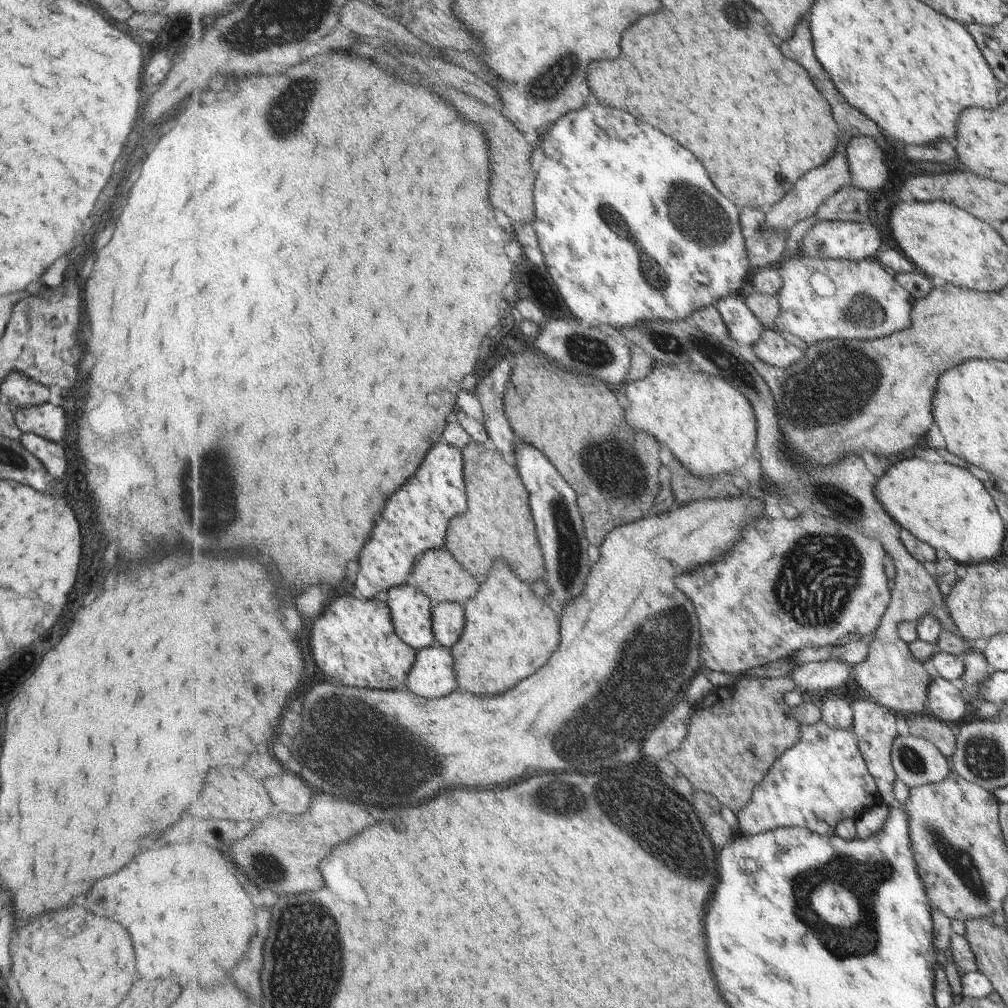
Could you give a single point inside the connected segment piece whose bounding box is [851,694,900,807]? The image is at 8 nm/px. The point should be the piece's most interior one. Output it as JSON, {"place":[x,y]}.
{"place":[874,727]}

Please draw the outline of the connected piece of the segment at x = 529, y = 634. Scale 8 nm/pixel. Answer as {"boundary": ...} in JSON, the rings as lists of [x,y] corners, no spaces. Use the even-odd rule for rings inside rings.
{"boundary":[[[505,559],[497,562],[499,564],[495,564],[495,568],[491,568],[491,576],[483,584],[483,588],[480,588],[479,592],[465,604],[466,627],[459,642],[452,647],[456,660],[456,671],[459,674],[459,684],[479,696],[503,694],[503,692],[515,688],[519,682],[523,682],[525,678],[529,678],[531,674],[541,670],[549,662],[551,654],[561,644],[560,616],[543,597],[533,592],[532,584],[523,582],[515,574],[515,570]]]}

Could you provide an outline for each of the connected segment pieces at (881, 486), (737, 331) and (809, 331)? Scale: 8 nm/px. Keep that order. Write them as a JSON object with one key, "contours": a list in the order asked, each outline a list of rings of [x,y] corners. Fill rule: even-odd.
{"contours":[[[[914,455],[889,465],[873,483],[872,493],[897,526],[935,550],[947,552],[956,563],[966,566],[989,561],[997,556],[1001,548],[1001,518],[991,502],[990,494],[965,468],[951,466],[947,462],[926,462]]],[[[742,294],[728,296],[715,306],[730,330],[729,340],[743,346],[749,344],[751,347],[761,340],[765,327],[757,315],[753,314]]],[[[796,252],[782,258],[774,266],[782,278],[782,288],[777,296],[781,312],[776,320],[776,329],[780,332],[790,332],[807,346],[829,339],[871,340],[909,326],[911,298],[907,290],[883,270],[884,266],[881,266],[880,262],[875,262],[875,258],[864,258],[858,261],[816,259]]]]}

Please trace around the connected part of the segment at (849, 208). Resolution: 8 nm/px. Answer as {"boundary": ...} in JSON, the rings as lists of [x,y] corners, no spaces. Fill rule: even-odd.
{"boundary":[[[849,186],[842,188],[837,195],[833,195],[826,203],[822,204],[816,216],[817,222],[821,221],[847,221],[862,223],[867,220],[867,198],[872,197],[871,192]]]}

